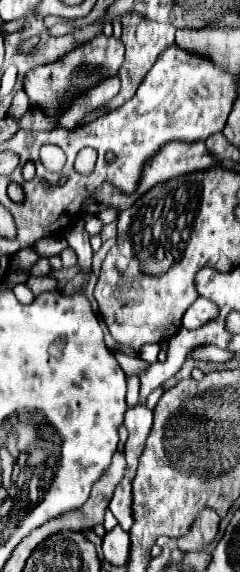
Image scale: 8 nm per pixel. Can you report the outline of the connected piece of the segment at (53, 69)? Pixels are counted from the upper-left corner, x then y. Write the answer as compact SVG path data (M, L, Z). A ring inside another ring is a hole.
M96 36L94 40L86 42L84 46L62 56L58 62L30 70L26 74L24 92L28 94L32 108L42 110L46 118L56 122L56 118L70 106L72 100L76 100L76 96L80 96L84 90L88 90L92 86L98 86L106 78L116 76L122 66L122 60L124 60L124 50L122 50L120 40L116 40L114 36L110 36L110 38Z

